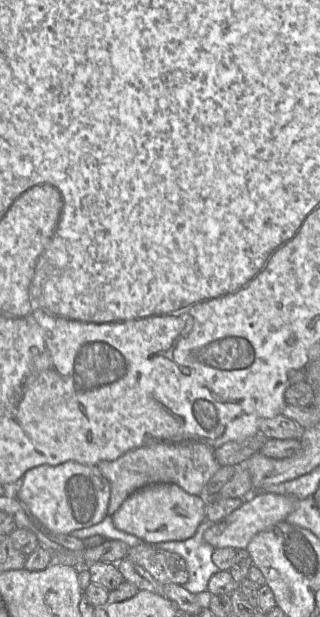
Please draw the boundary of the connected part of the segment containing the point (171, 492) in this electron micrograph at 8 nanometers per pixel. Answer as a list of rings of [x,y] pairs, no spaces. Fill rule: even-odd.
[[[156,483],[131,493],[111,515],[115,528],[148,544],[184,541],[191,538],[206,519],[207,499],[185,492],[174,483]]]

